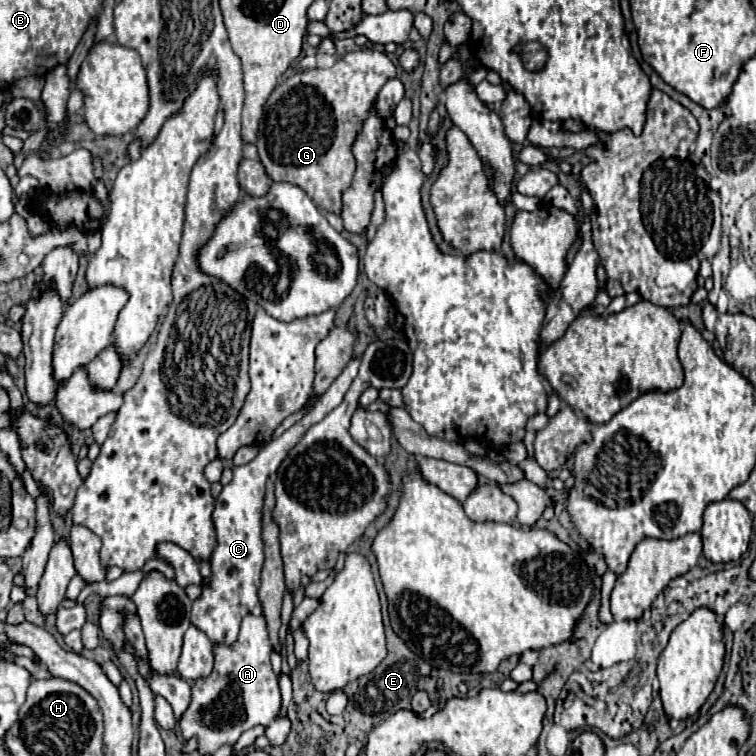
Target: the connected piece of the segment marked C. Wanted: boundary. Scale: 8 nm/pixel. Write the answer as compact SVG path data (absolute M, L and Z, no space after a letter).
M353 358L345 370L337 376L337 380L329 386L329 390L321 396L321 400L289 430L285 430L277 440L269 442L265 448L259 450L259 454L243 466L233 468L233 480L223 486L221 494L215 500L213 510L213 526L217 534L217 546L209 558L211 564L211 576L201 580L201 596L193 600L193 612L191 622L203 630L209 640L213 642L225 642L233 644L239 634L239 626L245 614L253 610L253 606L259 602L257 590L259 590L259 574L263 566L263 544L261 544L261 508L265 498L265 480L273 470L279 468L283 458L289 454L289 450L301 440L301 436L317 422L321 422L333 408L337 408L351 386L353 378L359 370L359 360Z

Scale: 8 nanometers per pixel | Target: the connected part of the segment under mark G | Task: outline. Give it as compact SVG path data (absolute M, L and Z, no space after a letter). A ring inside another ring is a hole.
M367 48L339 58L331 68L303 70L281 80L271 92L265 104L263 120L259 124L257 150L267 176L273 182L289 182L303 188L321 210L341 214L341 194L351 184L355 174L355 156L351 152L351 146L361 132L361 124L369 116L379 88L395 76L397 68L387 58L387 54Z

